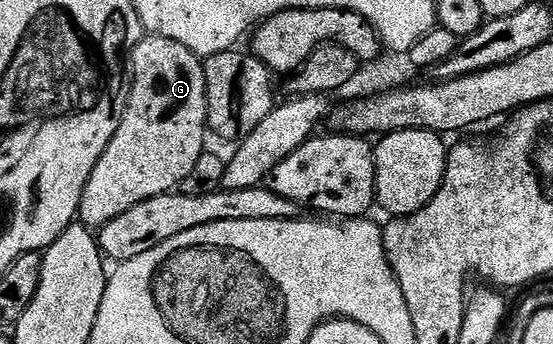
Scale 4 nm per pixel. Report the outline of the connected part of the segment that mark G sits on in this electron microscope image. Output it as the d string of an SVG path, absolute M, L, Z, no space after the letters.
M147 34L136 48L130 49L129 64L130 75L132 72L135 77L132 80L130 77L129 80L127 108L123 112L121 126L117 134L113 134L113 142L109 142L105 154L101 154L97 166L93 166L93 174L89 174L85 194L81 194L77 220L84 228L92 230L105 227L113 222L113 218L125 214L125 210L133 210L133 206L149 198L174 193L183 180L189 178L189 170L197 166L197 158L201 158L205 151L203 143L209 137L207 91L203 60L200 57L181 46L181 42Z

